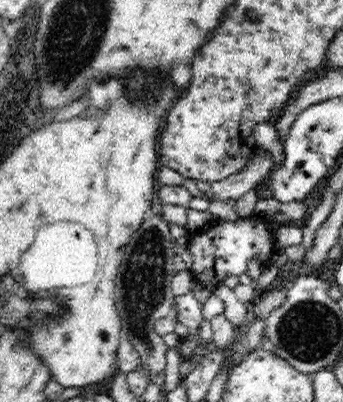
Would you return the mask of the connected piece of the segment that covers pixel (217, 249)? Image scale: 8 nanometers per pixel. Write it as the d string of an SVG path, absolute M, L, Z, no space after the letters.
M247 216L242 219L235 224L216 220L202 232L192 234L188 247L194 260L192 273L203 287L213 291L224 282L226 274L236 274L239 277L246 272L250 259L258 259L265 266L270 264L276 251L282 255L280 247L273 241L273 231L262 217Z

